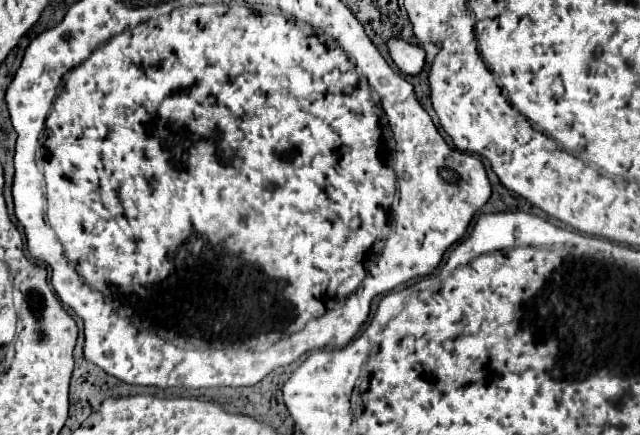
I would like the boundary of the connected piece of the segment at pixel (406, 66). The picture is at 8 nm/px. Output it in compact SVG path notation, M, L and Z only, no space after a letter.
M388 38L388 52L390 52L390 58L394 60L394 64L398 66L400 72L404 74L410 74L410 76L416 76L420 74L422 66L424 66L424 50L418 48L418 46L412 46L408 44L406 40L402 38Z

